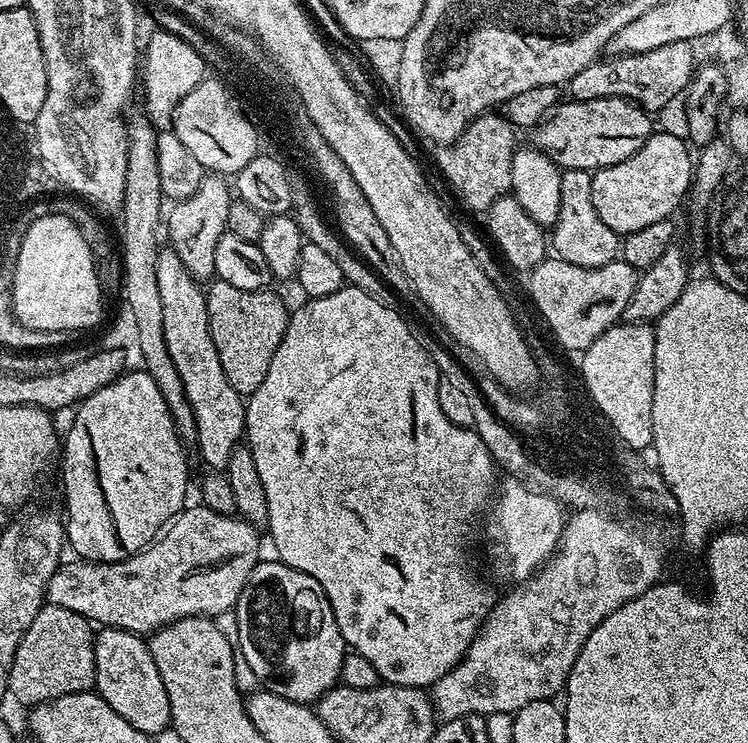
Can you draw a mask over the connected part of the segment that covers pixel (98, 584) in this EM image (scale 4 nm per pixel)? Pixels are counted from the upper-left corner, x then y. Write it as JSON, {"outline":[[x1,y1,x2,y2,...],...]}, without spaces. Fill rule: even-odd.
{"outline":[[203,506,185,507,173,516,166,531,141,552,113,564,97,564,94,560,73,559,73,564,61,563,48,580,47,603,74,610,96,626,121,628,137,634,151,634,170,622,191,616,215,618,223,611,235,609,238,594,246,586,246,578,262,559,258,528,239,515,214,514]]}

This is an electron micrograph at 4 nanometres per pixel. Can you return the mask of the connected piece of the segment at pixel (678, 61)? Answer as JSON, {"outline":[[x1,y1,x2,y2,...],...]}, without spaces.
{"outline":[[689,41,670,42,666,46,658,46,658,50,646,50,646,54,634,54,633,56,622,56,619,58,604,58,599,62,586,66,574,78,569,80,566,88,570,90,571,99,593,100,594,98,610,98,611,96,621,96,627,100,633,100,641,108,649,113,656,114,670,98,681,95,692,83,694,63,692,64,693,45]]}

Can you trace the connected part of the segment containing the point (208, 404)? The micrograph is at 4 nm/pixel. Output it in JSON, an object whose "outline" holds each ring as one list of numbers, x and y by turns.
{"outline":[[162,250,158,254,156,273,158,298,162,298,162,330,166,338,166,350,170,350,170,358,174,358,178,378,182,378,184,393,194,410,195,447,200,448,200,456,208,463,209,469,224,470,246,432,245,401,236,393,234,386,226,382,218,350,214,350,205,289,186,271,182,258,178,258,178,254,171,250]]}

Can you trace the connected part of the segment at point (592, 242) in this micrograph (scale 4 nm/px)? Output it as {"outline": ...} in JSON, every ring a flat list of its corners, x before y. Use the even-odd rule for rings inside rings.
{"outline":[[566,168,561,171,562,187,558,202,558,218,550,228,550,248,555,259,570,262,570,266,582,266,583,268,597,268,606,266,611,260,620,255,622,243,621,233,610,230,602,218,598,218,598,210,594,210,594,194,592,193,592,172,586,170,574,170]]}

